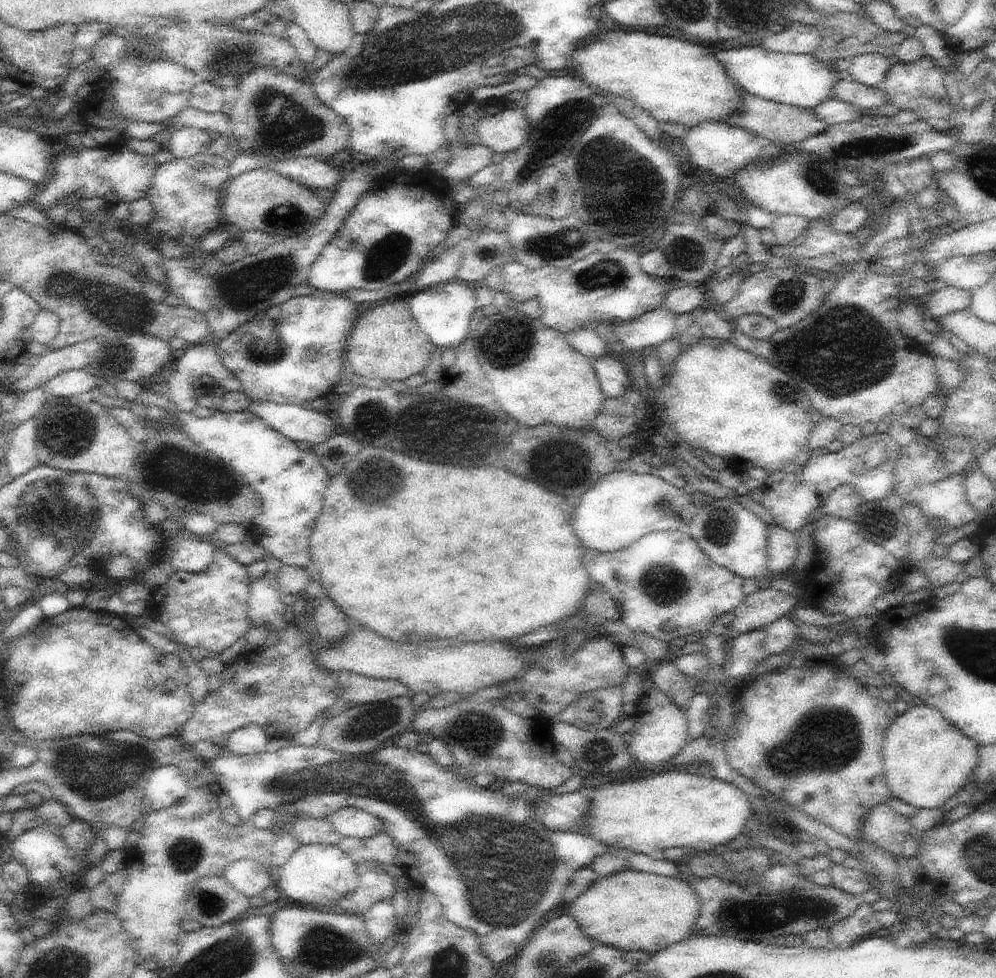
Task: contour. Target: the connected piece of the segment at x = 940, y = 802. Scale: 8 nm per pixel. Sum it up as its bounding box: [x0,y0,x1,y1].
[882,704,980,808]

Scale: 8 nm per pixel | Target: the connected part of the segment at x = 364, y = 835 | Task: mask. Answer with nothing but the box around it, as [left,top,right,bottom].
[326,807,388,841]

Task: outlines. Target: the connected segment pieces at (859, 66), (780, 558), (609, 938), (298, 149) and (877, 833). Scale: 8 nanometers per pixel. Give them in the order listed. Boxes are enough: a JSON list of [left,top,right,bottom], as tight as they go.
[[846,52,893,89],[767,525,799,576],[569,868,701,953],[229,65,351,160],[861,802,914,858]]

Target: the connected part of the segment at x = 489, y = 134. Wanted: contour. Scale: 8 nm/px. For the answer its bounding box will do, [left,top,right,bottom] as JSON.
[475,104,529,154]

